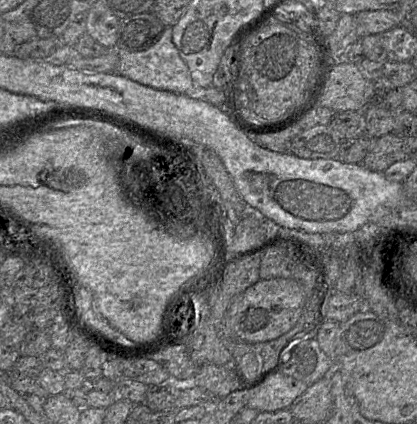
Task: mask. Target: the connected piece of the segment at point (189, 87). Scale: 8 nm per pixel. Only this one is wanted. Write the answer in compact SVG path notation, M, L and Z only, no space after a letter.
M165 27L160 38L148 49L119 51L116 72L142 85L173 93L191 94L195 87L188 66L172 41L172 27Z

